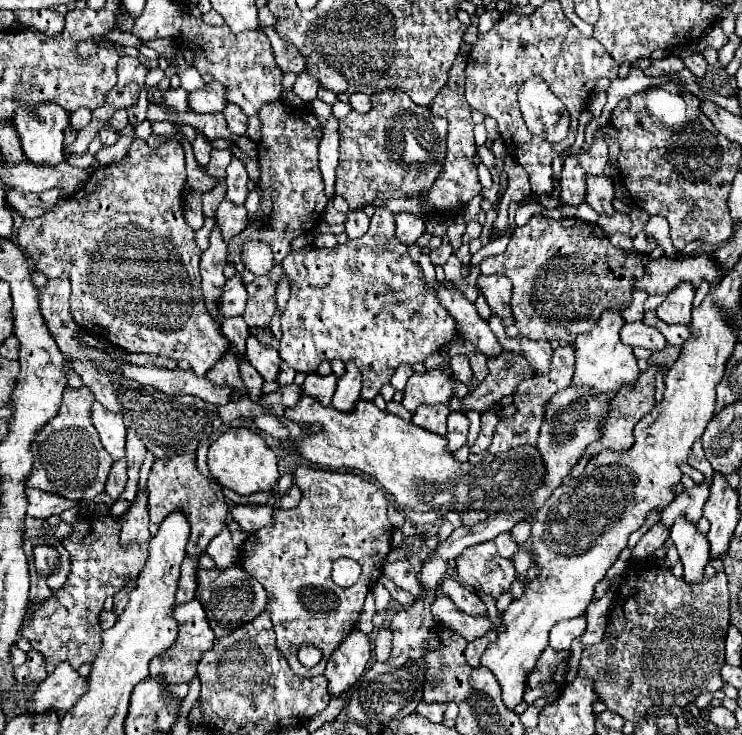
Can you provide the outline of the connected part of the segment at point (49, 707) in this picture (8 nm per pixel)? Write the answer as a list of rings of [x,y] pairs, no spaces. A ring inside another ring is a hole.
[[[68,661],[60,663],[34,691],[28,701],[28,711],[44,715],[48,711],[66,713],[86,691],[86,679],[78,675]]]

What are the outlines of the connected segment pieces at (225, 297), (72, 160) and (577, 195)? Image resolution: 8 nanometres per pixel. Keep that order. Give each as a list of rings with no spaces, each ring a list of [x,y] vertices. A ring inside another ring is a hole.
[[[234,275],[224,285],[224,293],[222,293],[222,301],[220,301],[220,313],[222,313],[220,319],[242,315],[244,307],[246,307],[246,289],[244,289],[242,277]]]
[[[91,154],[72,155],[72,157],[66,157],[66,161],[68,161],[70,165],[82,169],[87,169],[94,163],[93,156]]]
[[[578,155],[564,161],[560,173],[560,205],[580,205],[586,193],[586,171],[578,165]]]

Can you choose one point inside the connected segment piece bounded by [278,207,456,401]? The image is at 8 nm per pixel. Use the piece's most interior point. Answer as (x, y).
(365, 301)

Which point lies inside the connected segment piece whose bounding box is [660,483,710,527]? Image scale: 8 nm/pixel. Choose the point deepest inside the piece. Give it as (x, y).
(690, 503)

